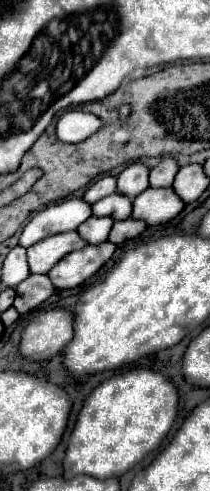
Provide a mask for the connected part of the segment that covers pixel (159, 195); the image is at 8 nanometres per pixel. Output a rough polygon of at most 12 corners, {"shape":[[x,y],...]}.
{"shape":[[148,188],[132,202],[132,218],[166,224],[184,204],[172,188]]}

